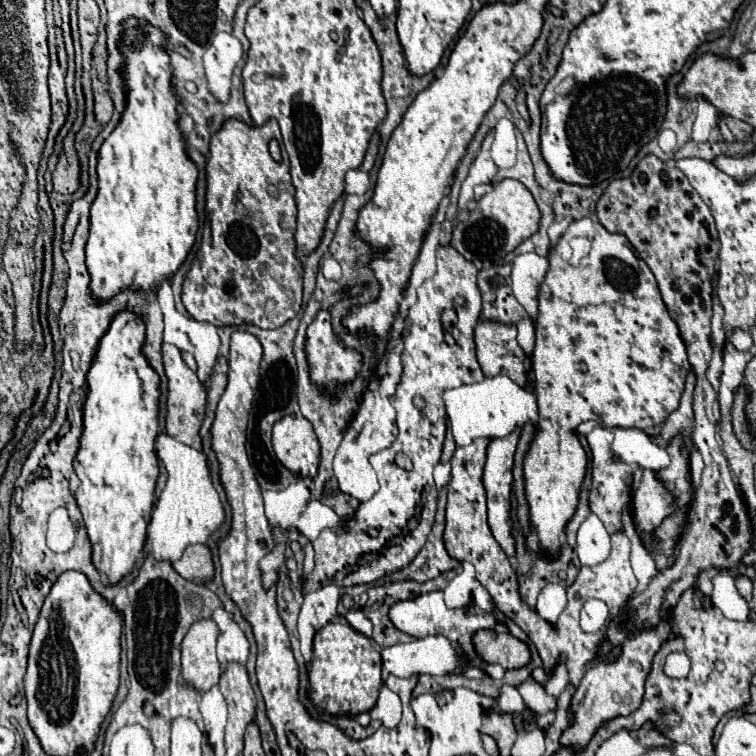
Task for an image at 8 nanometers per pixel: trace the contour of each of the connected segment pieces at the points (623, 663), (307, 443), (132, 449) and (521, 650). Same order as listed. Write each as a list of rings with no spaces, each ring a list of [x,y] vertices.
[[[660,623],[654,631],[644,631],[632,639],[626,639],[622,653],[614,663],[602,661],[586,671],[568,707],[568,713],[572,717],[572,729],[564,731],[564,737],[560,737],[560,745],[580,745],[580,751],[584,751],[590,737],[604,721],[616,715],[628,715],[640,707],[644,695],[644,681],[650,673],[654,653],[660,649],[660,643],[668,639],[668,635],[670,625]]]
[[[288,415],[274,423],[272,445],[278,461],[298,477],[314,477],[320,463],[320,445],[308,419]]]
[[[122,309],[118,311],[104,337],[100,337],[100,345],[92,357],[92,365],[86,373],[86,401],[84,401],[84,431],[80,437],[80,449],[74,457],[74,471],[80,479],[80,487],[76,491],[78,507],[84,515],[84,525],[88,529],[88,537],[92,543],[92,561],[102,575],[106,575],[108,583],[120,581],[136,563],[144,549],[146,527],[152,513],[154,503],[154,487],[158,479],[158,459],[154,451],[154,443],[158,437],[158,401],[160,401],[160,377],[152,369],[148,357],[144,355],[146,343],[146,323],[142,315]]]
[[[480,629],[480,633],[472,635],[472,645],[486,663],[500,665],[502,669],[516,669],[530,661],[528,647],[510,633]]]

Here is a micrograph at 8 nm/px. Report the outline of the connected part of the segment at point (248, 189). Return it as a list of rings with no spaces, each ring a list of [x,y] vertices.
[[[270,119],[264,125],[246,125],[242,121],[224,121],[224,125],[212,135],[210,139],[210,155],[208,155],[208,163],[206,163],[206,179],[208,179],[208,189],[206,189],[206,227],[208,231],[204,231],[202,235],[202,245],[192,261],[190,271],[184,277],[184,285],[182,285],[182,303],[186,307],[186,311],[196,319],[196,321],[208,321],[216,327],[224,327],[224,325],[242,325],[242,323],[252,323],[258,325],[262,329],[278,329],[282,327],[286,321],[290,321],[292,317],[296,317],[296,313],[300,311],[302,305],[302,273],[304,273],[304,263],[296,257],[296,199],[294,199],[294,185],[290,179],[290,167],[288,163],[276,163],[270,153],[268,153],[268,141],[270,139],[278,139],[280,141],[280,129],[278,129],[278,121]]]

